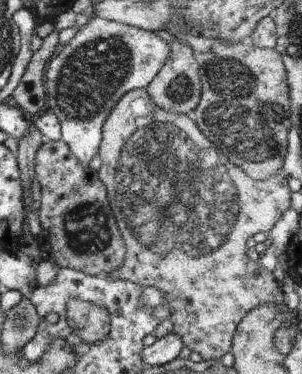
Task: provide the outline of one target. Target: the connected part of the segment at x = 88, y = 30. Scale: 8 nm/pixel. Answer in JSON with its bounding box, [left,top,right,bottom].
[45,16,170,165]

